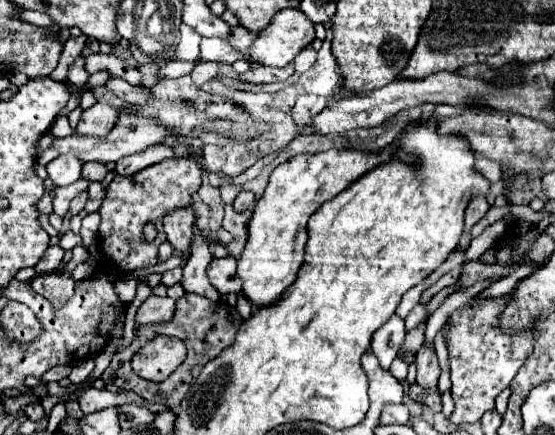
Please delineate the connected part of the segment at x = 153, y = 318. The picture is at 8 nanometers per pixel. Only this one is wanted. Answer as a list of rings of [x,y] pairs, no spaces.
[[[150,296],[136,312],[136,324],[166,324],[172,320],[176,310],[176,300],[164,296]]]

